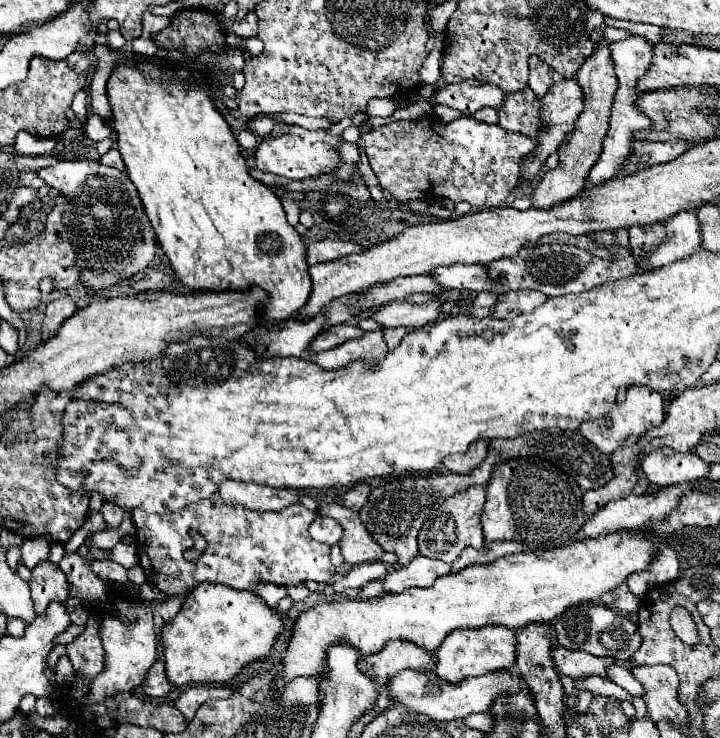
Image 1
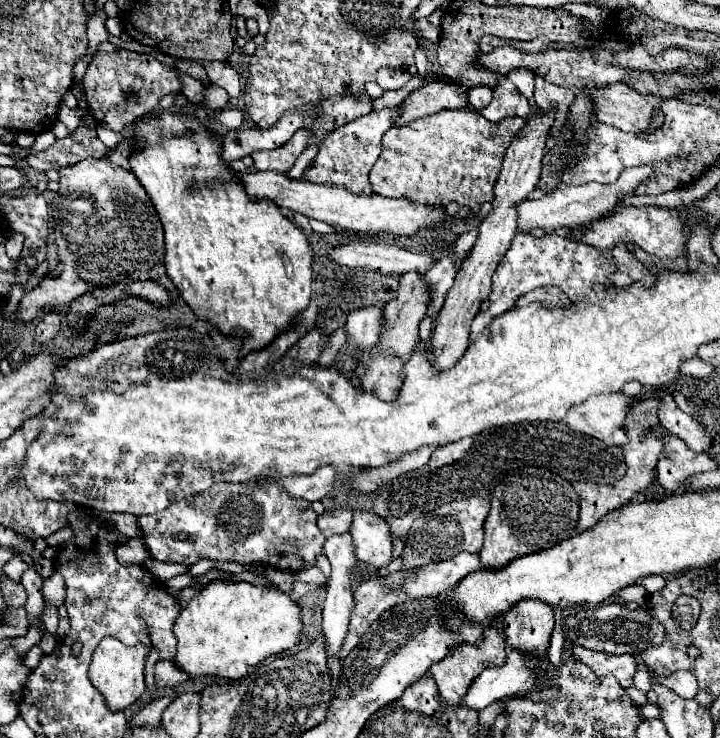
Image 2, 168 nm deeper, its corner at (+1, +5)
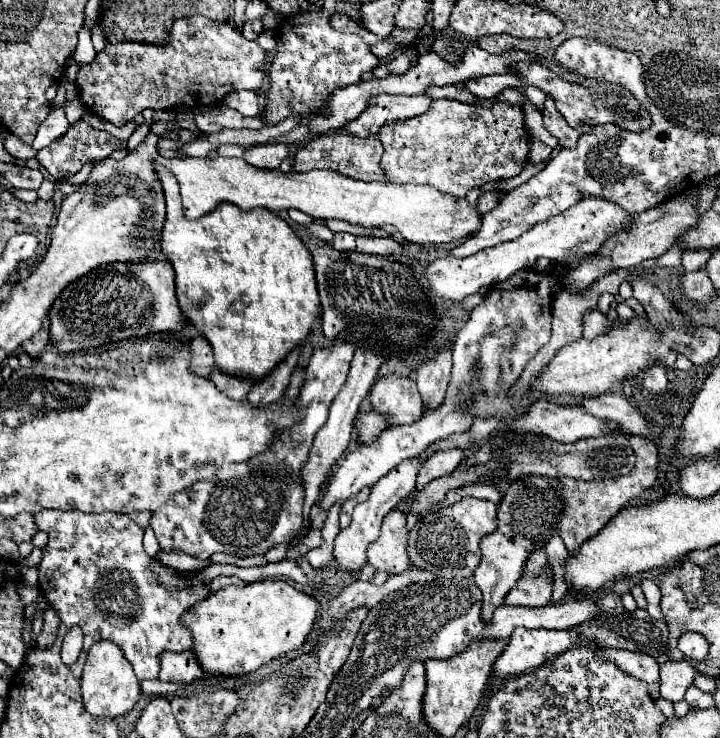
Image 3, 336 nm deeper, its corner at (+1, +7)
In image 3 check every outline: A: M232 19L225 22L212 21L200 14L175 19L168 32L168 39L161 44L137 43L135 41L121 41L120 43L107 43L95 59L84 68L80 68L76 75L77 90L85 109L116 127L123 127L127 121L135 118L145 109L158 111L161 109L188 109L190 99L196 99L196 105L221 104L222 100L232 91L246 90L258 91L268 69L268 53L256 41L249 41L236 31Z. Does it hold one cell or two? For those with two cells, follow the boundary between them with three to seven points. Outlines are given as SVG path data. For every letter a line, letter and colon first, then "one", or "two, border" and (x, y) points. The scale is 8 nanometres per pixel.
A: one

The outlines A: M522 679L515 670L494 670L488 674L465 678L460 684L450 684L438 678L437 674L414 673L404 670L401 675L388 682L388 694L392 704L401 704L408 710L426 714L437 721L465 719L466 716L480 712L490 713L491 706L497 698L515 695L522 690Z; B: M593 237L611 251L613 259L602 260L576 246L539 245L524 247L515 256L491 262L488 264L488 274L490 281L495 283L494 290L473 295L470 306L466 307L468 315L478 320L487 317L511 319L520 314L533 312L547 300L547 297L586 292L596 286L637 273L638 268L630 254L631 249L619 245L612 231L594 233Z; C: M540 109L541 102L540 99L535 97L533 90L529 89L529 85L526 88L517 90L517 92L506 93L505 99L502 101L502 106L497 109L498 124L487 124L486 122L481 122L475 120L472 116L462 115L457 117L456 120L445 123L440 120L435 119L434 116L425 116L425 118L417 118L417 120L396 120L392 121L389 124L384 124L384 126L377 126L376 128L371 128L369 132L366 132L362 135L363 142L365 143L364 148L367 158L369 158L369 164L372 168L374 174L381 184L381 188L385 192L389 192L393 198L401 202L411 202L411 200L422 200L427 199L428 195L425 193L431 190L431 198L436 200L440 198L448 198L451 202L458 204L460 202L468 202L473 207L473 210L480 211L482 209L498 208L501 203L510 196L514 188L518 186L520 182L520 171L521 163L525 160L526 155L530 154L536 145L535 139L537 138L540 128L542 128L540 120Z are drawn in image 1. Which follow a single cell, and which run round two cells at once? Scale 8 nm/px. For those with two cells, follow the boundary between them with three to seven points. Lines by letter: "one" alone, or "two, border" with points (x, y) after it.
A: one
B: two, border (547, 296), (531, 288), (511, 290), (495, 304), (489, 314), (490, 316)
C: two, border (497, 125), (508, 131), (525, 133), (534, 139)

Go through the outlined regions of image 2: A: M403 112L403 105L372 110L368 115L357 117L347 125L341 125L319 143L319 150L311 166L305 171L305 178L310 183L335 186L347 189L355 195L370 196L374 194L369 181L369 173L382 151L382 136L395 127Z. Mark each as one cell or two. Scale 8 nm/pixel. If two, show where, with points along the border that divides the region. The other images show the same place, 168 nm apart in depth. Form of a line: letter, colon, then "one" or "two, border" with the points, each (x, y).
A: one

